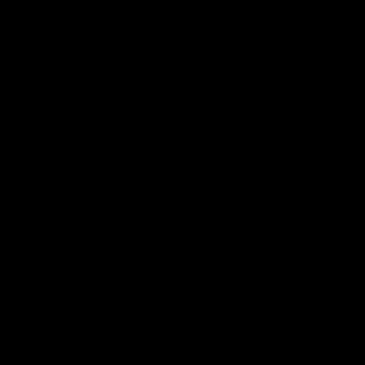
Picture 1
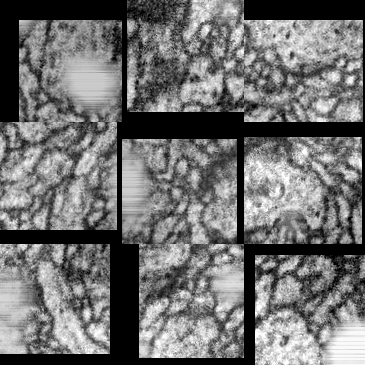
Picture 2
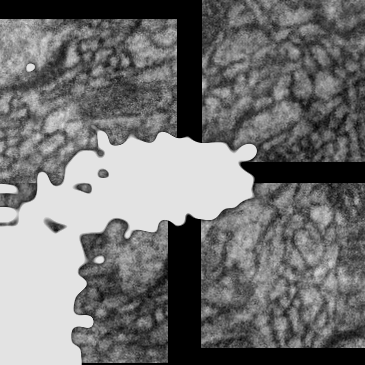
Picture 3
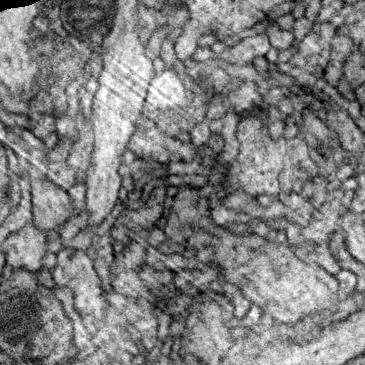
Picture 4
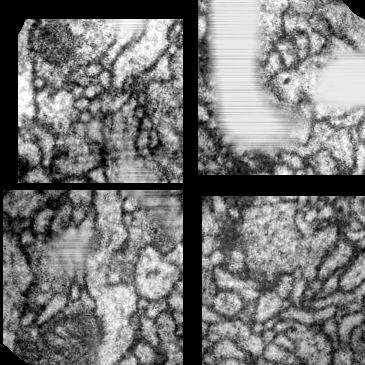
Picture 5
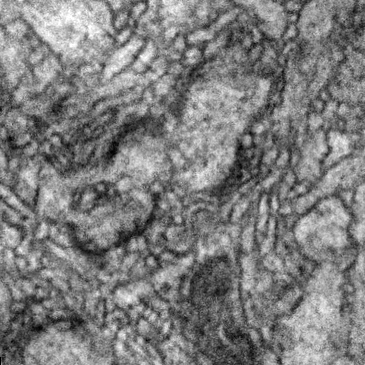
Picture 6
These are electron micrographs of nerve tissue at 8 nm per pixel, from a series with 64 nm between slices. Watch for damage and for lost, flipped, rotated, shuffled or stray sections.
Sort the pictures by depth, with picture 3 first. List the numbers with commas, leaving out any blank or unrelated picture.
3, 6, 2, 5, 4

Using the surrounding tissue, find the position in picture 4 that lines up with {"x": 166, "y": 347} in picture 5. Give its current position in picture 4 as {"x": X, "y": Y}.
{"x": 189, "y": 24}

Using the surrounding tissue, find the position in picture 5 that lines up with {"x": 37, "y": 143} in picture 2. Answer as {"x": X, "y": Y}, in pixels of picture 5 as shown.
{"x": 61, "y": 162}

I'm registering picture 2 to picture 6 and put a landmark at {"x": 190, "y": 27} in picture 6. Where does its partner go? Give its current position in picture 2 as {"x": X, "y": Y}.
{"x": 180, "y": 329}

